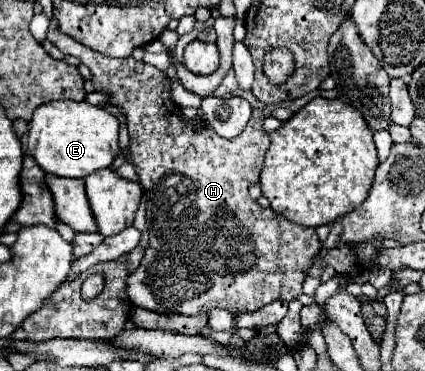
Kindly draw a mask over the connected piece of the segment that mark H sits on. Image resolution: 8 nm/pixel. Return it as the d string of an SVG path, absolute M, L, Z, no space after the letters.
M52 16L50 18L50 30L48 30L48 40L62 52L62 54L72 54L72 56L78 56L90 70L92 70L92 84L96 90L104 92L110 96L112 104L116 104L120 110L124 110L126 114L126 120L128 120L128 128L130 128L130 152L128 152L128 160L136 166L136 172L138 172L138 178L140 178L140 184L146 192L146 220L148 220L148 232L150 232L150 240L148 240L148 248L144 252L144 258L140 262L140 266L128 276L128 298L138 306L138 308L146 308L146 310L152 310L152 312L158 312L158 314L186 314L186 316L196 316L196 314L204 314L212 308L224 308L224 310L230 310L230 312L254 312L254 310L260 310L262 306L278 300L278 298L284 298L284 302L290 302L294 300L298 294L302 294L302 282L306 278L304 274L304 268L310 268L310 260L312 256L320 250L320 240L316 236L316 230L314 228L302 228L290 220L286 220L284 216L278 216L274 210L264 210L256 204L256 200L252 200L248 196L248 186L252 182L258 182L258 176L260 176L260 170L262 170L262 164L264 164L264 154L270 146L270 136L262 132L262 122L264 122L264 112L260 108L254 110L250 122L246 124L246 128L240 132L240 136L232 138L232 140L226 140L226 138L220 138L206 122L198 122L196 118L190 120L190 122L184 122L182 118L182 110L180 106L176 106L170 96L168 96L168 76L160 70L156 70L154 66L150 64L144 64L144 62L136 62L132 56L130 58L110 58L110 56L104 56L104 54L98 54L94 50L90 50L88 46L76 42L74 38L70 38L68 34L62 34L58 30L58 22L56 18Z

